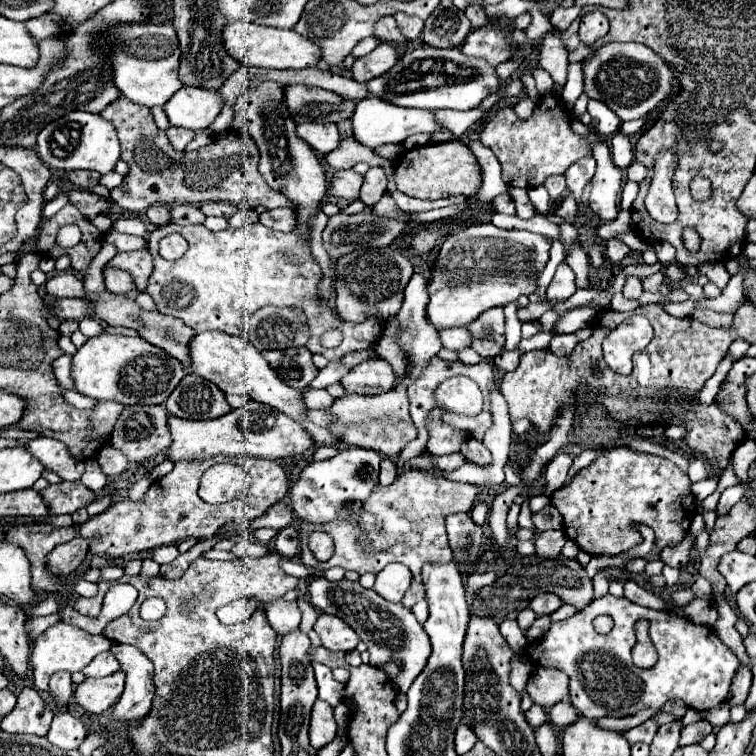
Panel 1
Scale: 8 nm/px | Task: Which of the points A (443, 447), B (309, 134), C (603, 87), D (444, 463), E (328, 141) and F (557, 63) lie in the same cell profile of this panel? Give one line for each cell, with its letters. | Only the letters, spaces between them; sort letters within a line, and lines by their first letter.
A
B E
C
D
F

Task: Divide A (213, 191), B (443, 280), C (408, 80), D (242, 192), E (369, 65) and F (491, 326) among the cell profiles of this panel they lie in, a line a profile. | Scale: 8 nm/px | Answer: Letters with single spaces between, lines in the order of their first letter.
A D
B
C
E
F

